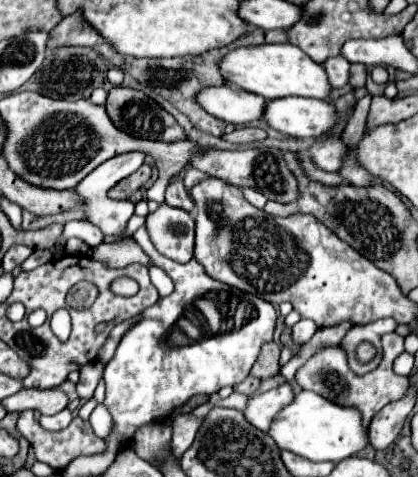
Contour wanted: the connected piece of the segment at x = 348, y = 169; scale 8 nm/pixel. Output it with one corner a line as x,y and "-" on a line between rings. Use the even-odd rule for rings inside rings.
353,153
343,161
343,169
341,169
341,175
349,181
353,181
353,185
357,187
371,187
373,183
381,183
381,179
373,177
369,171
365,171
363,167
359,167
353,159

